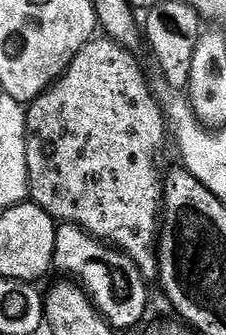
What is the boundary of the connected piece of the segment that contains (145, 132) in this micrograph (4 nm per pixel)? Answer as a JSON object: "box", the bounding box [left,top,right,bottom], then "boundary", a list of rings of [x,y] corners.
{"box":[24,37,170,281],"boundary":[[[93,37],[88,44],[73,57],[68,70],[36,99],[27,104],[24,120],[26,121],[26,169],[28,170],[28,194],[31,202],[36,203],[52,216],[53,219],[64,225],[75,225],[81,231],[105,244],[111,245],[115,250],[125,254],[136,264],[145,280],[152,281],[158,275],[158,232],[161,225],[162,212],[162,170],[160,171],[160,154],[164,151],[164,142],[169,142],[170,132],[164,121],[164,114],[159,103],[152,96],[152,89],[147,76],[140,72],[140,65],[129,48],[107,37]]]}

